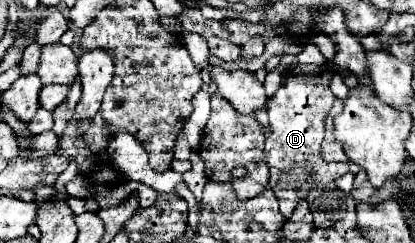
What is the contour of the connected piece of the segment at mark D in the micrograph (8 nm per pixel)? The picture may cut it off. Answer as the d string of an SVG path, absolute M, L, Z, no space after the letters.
M298 64L287 73L283 86L267 102L269 112L269 134L263 146L265 162L271 172L269 186L275 192L281 214L289 218L299 200L307 198L309 190L337 180L349 172L349 166L341 162L325 162L321 158L321 142L325 136L325 116L335 102L333 92L329 90L331 66L323 64Z

